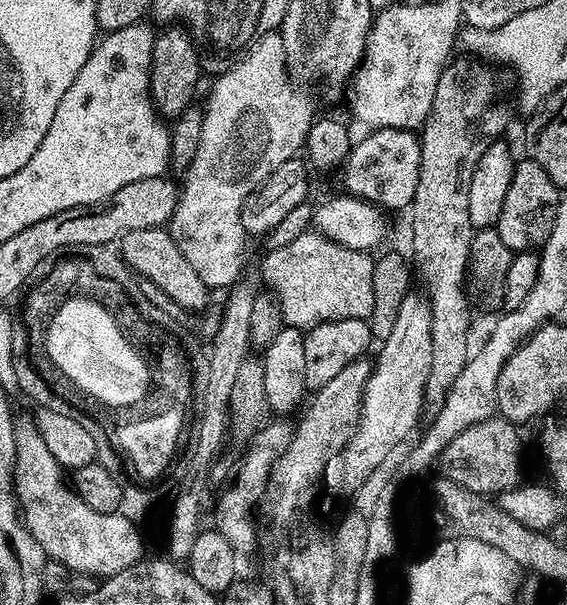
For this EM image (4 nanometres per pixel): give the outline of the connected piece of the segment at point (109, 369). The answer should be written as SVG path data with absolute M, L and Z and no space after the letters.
M74 301L65 306L60 317L49 323L49 335L45 339L45 350L50 360L60 369L79 390L97 397L102 403L110 406L132 405L144 393L145 387L145 355L132 347L132 342L120 331L116 323L117 315L102 304Z

